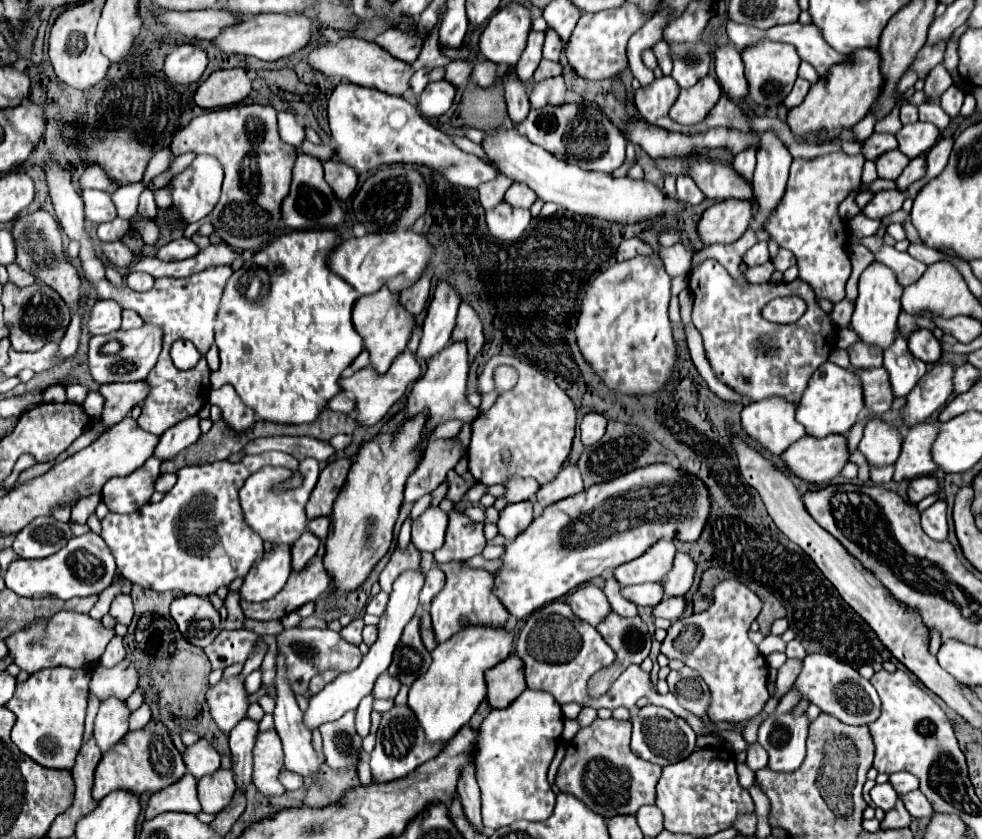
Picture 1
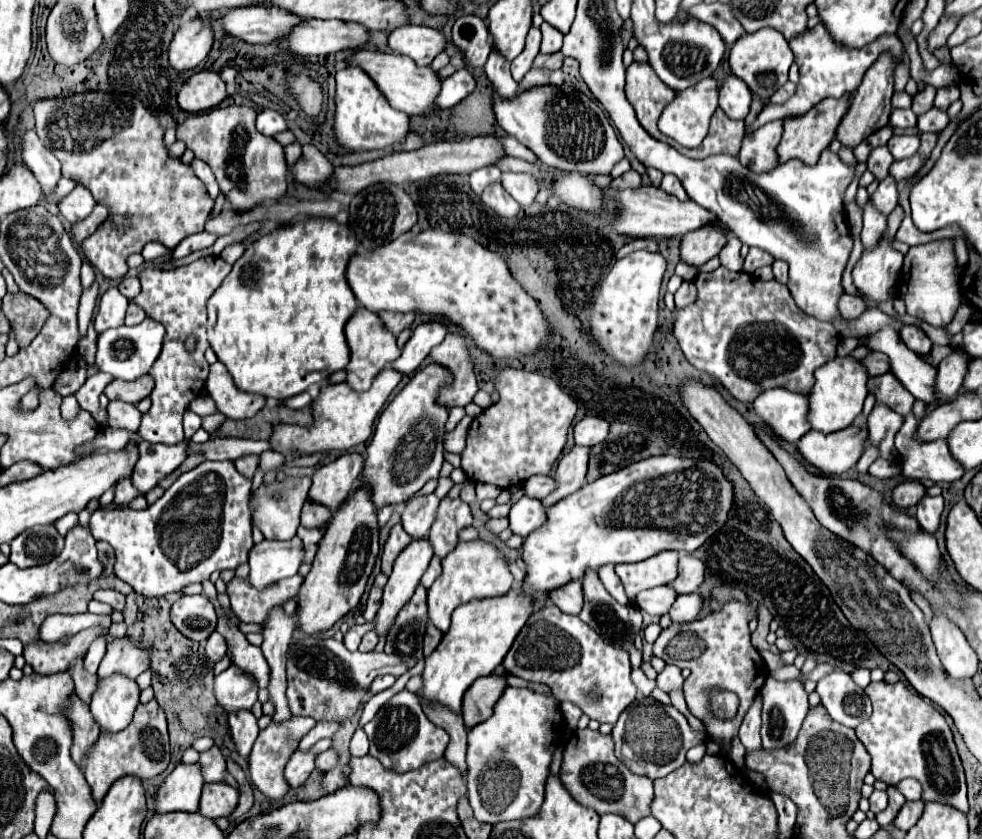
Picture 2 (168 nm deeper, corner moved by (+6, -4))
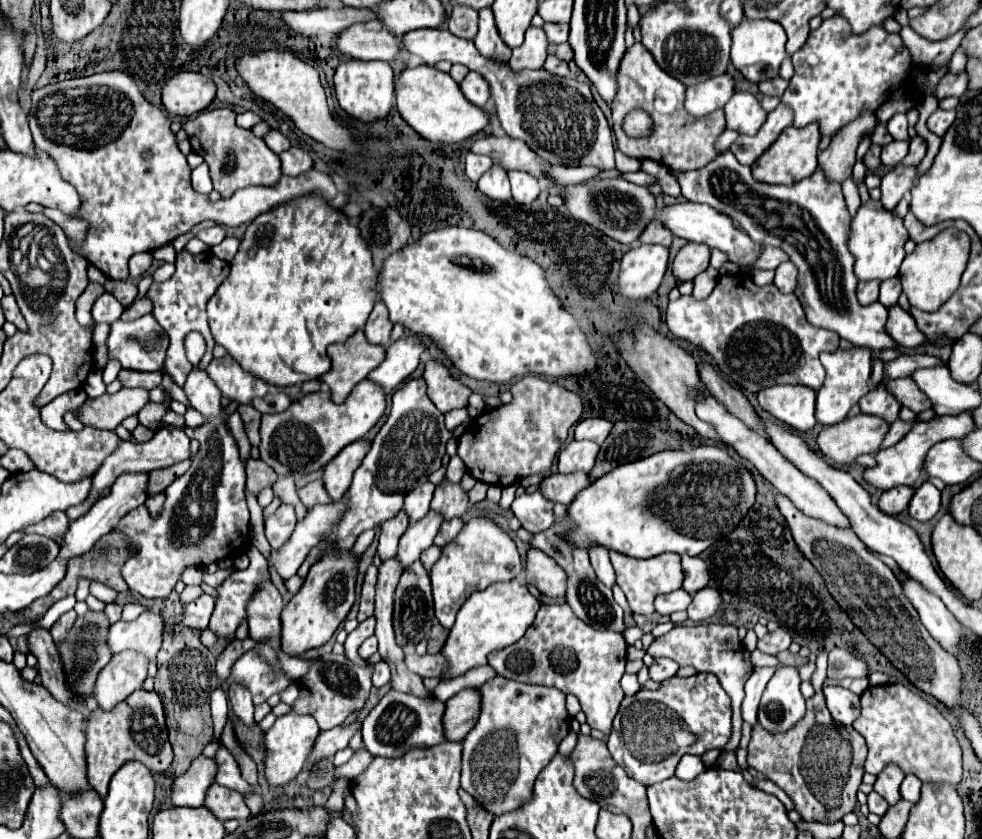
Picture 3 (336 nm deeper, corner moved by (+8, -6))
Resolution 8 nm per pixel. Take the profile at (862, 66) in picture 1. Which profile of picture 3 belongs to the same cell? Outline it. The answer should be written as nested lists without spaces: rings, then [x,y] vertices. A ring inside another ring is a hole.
[[[816,122],[804,126],[804,128],[794,128],[788,126],[778,140],[754,162],[752,174],[760,178],[762,182],[772,182],[772,184],[788,184],[788,182],[798,182],[802,178],[808,178],[816,168],[816,154],[818,154],[818,144],[820,144],[820,126]]]

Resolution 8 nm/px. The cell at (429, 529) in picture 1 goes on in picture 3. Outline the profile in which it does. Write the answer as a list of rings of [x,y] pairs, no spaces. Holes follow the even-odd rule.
[[[424,480],[424,482],[420,482],[412,492],[406,494],[406,498],[404,498],[404,508],[402,508],[402,510],[408,514],[410,524],[422,520],[422,518],[428,514],[434,488],[436,488],[434,484],[430,484],[428,480]]]

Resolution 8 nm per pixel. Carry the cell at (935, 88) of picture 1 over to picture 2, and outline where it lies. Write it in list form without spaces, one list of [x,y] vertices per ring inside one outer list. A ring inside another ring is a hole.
[[[926,86],[924,92],[916,94],[912,100],[912,110],[920,116],[924,112],[928,112],[934,106],[934,96],[936,96],[936,88],[934,86]]]

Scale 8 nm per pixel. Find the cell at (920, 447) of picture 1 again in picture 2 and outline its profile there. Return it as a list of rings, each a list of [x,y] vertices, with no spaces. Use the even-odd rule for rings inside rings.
[[[908,414],[904,418],[902,428],[896,434],[896,450],[904,458],[902,474],[910,480],[922,480],[928,478],[932,482],[954,482],[964,476],[962,464],[950,456],[950,448],[946,440],[934,440],[920,444],[914,438],[914,430],[918,426],[918,420],[914,414]]]

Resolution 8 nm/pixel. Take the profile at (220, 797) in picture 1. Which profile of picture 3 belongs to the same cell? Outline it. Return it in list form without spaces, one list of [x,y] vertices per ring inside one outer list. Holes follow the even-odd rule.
[[[212,784],[206,792],[206,798],[204,798],[204,806],[220,820],[246,820],[250,816],[250,810],[248,806],[244,804],[244,798],[240,792],[236,790],[228,790],[228,788],[222,788],[220,784]]]

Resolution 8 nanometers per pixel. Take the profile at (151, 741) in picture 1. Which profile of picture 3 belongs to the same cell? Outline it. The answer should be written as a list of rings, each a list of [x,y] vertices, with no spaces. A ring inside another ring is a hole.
[[[136,690],[136,694],[120,702],[116,710],[92,710],[92,722],[88,722],[86,728],[86,772],[88,784],[100,794],[100,798],[106,796],[110,778],[130,760],[142,762],[150,772],[164,772],[172,764],[164,710],[156,692]]]

